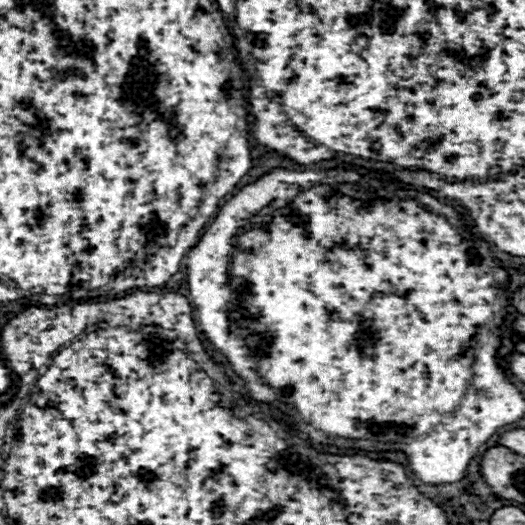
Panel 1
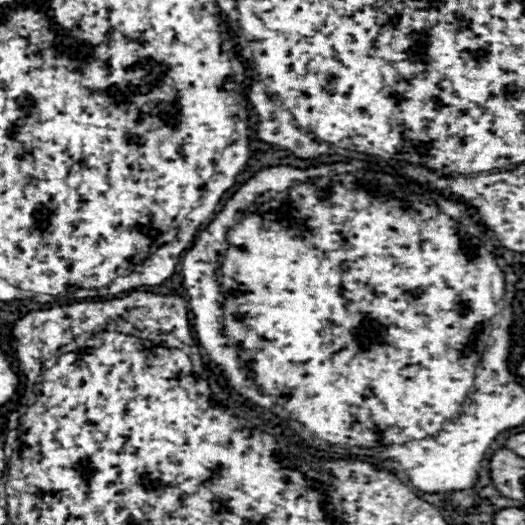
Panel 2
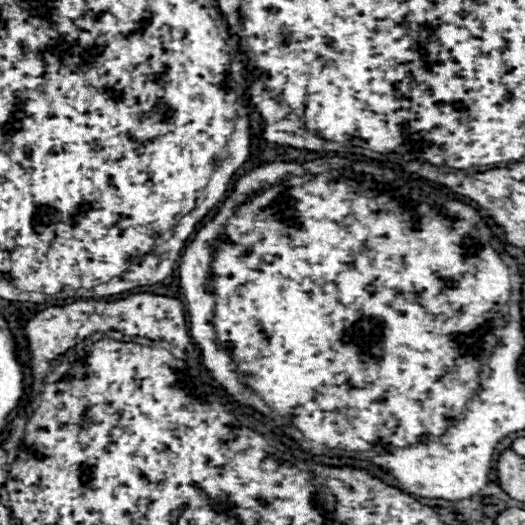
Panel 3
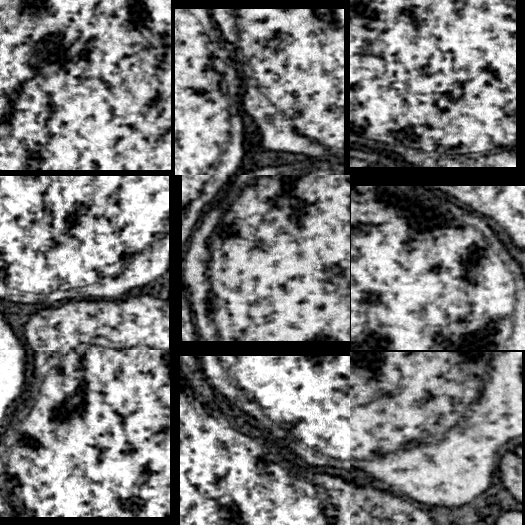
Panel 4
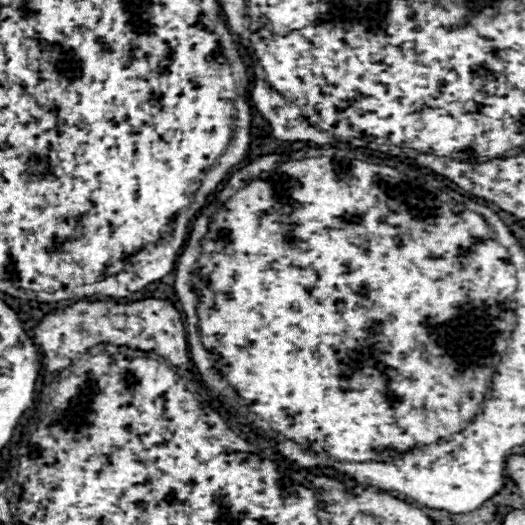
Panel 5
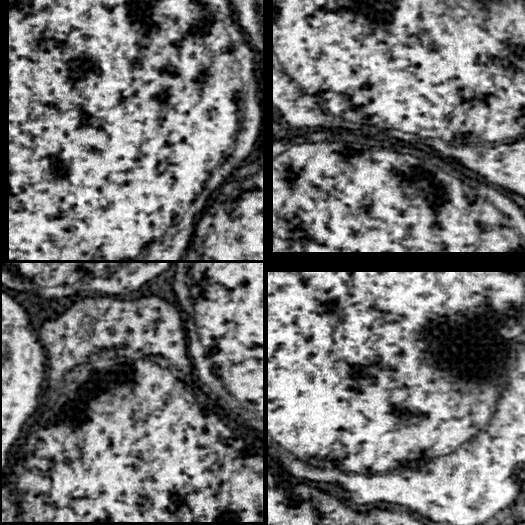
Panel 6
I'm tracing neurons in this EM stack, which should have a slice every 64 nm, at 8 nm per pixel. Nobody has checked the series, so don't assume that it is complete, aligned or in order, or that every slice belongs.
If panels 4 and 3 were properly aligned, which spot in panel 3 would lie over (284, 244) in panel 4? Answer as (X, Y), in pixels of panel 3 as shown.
(277, 253)

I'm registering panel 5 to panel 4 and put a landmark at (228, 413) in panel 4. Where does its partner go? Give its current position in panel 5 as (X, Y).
(223, 408)

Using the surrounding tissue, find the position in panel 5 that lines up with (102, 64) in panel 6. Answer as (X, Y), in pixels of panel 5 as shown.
(93, 67)

